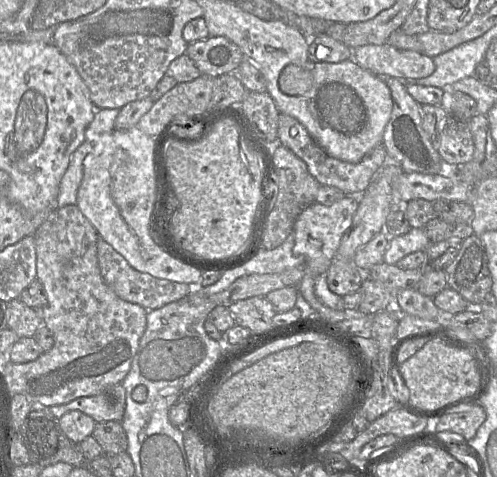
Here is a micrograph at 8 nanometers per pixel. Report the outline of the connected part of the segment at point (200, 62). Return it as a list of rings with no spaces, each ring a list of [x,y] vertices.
[[[209,36],[190,43],[185,54],[194,61],[201,75],[216,78],[236,74],[244,59],[240,48],[225,37]]]

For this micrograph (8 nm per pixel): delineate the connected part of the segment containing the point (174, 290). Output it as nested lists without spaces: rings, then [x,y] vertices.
[[[99,237],[97,241],[97,258],[101,276],[108,287],[122,300],[138,304],[147,311],[161,308],[168,303],[186,297],[194,290],[203,288],[201,284],[188,285],[185,283],[172,282],[139,272],[131,267],[127,260],[101,237]]]

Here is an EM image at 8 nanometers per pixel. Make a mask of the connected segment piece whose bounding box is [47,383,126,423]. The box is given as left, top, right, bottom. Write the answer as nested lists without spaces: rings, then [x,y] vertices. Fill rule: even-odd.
[[[121,383],[106,387],[99,394],[80,397],[69,403],[47,408],[54,417],[60,419],[65,413],[79,410],[98,422],[119,421],[124,416],[126,391]]]

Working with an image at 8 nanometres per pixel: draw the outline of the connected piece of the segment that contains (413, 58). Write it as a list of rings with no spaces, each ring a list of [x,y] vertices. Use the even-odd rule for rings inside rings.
[[[387,43],[366,44],[352,50],[352,59],[377,76],[400,80],[419,79],[430,76],[435,70],[431,57],[412,50],[398,49]]]

